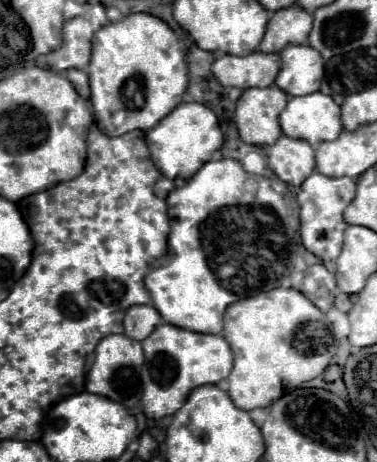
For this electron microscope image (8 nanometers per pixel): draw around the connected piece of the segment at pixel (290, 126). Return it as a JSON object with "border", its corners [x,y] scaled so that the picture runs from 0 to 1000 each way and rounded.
{"border":[[[857,199],[767,212],[740,251],[740,268],[756,294],[814,303],[825,316],[889,303],[910,286],[899,229]]]}

